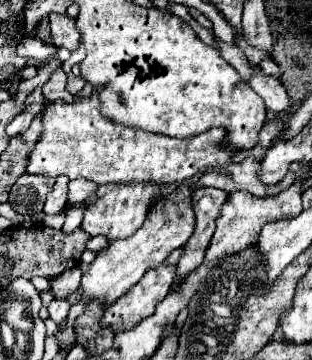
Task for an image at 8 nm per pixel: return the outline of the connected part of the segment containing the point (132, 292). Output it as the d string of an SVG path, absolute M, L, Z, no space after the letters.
M160 265L154 269L148 269L144 277L124 293L124 297L118 297L104 313L102 325L112 325L116 331L130 329L136 325L136 321L142 321L152 313L158 301L162 301L172 287L176 275L176 265Z

